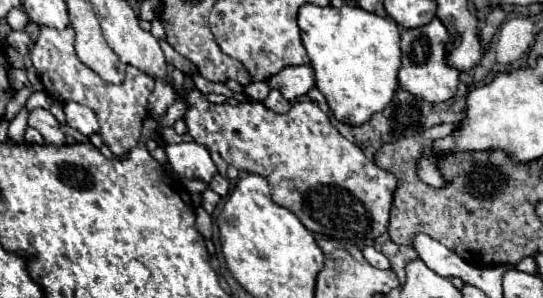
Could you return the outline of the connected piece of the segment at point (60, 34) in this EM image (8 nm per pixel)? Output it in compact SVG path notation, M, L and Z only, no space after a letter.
M41 27L39 37L35 41L35 47L31 51L31 61L33 67L37 69L41 83L45 85L47 93L53 93L59 101L75 101L85 107L89 107L97 119L99 119L99 135L105 141L105 145L113 151L113 155L123 157L127 155L139 141L141 137L141 127L143 121L147 119L147 97L153 91L153 79L135 69L127 69L127 79L121 85L105 83L97 73L93 73L89 67L85 67L73 49L75 43L75 31L71 27L65 29L51 29L51 27Z

